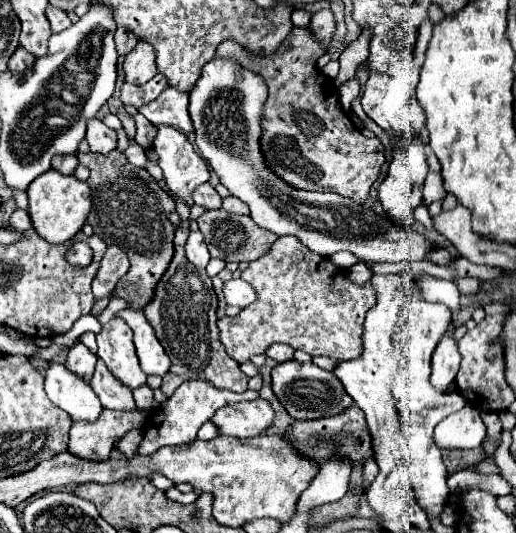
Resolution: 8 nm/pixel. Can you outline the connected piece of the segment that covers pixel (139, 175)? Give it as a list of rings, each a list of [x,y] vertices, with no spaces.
[[[118,149],[108,155],[76,153],[76,157],[80,165],[90,169],[88,185],[92,189],[92,211],[88,215],[88,223],[94,233],[104,239],[104,243],[122,247],[130,259],[130,271],[120,279],[114,295],[124,299],[128,307],[144,311],[144,307],[154,299],[156,283],[160,283],[174,255],[172,241],[176,227],[168,221],[168,215],[176,211],[176,203],[166,191],[160,189],[146,169],[130,165]]]

